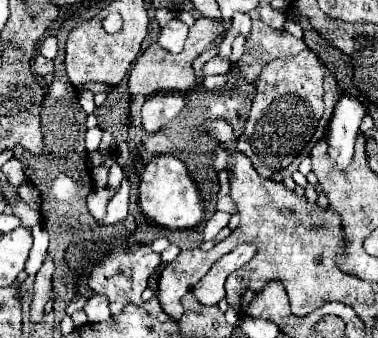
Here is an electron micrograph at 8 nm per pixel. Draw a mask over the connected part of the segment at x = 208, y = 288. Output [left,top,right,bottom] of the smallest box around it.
[192,244,258,304]

